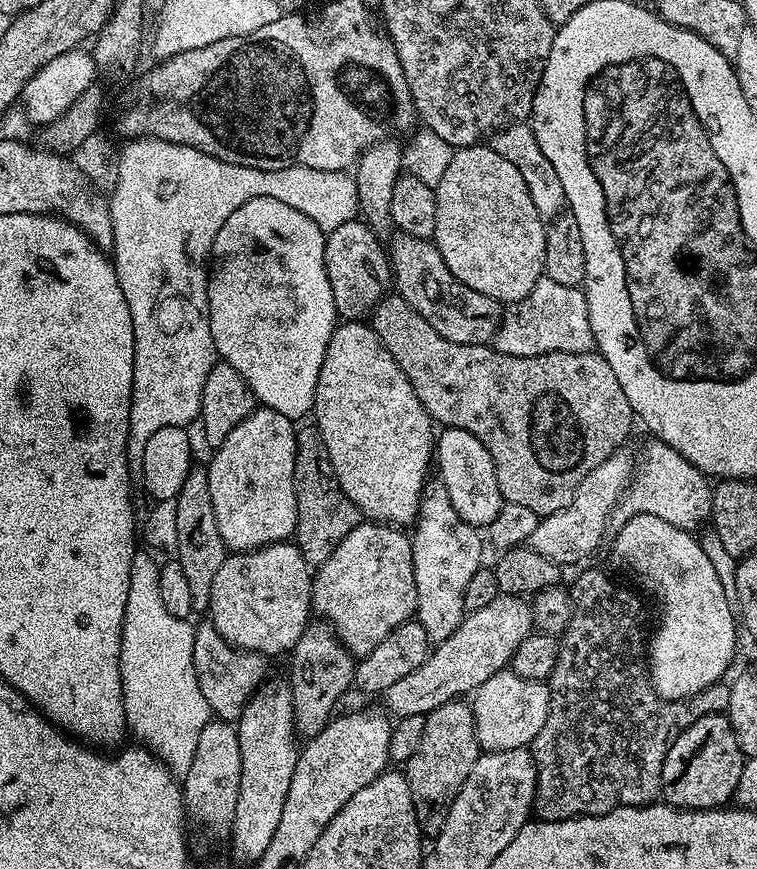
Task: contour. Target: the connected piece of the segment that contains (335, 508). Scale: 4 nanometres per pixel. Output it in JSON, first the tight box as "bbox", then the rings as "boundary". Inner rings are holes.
{"bbox":[292,426,362,566],"boundary":[[[315,426],[301,427],[296,433],[296,457],[294,458],[294,474],[292,475],[296,491],[296,530],[294,543],[304,555],[309,565],[319,566],[330,558],[330,554],[362,523],[362,514],[350,498],[338,486],[338,478],[334,474],[334,466],[330,462],[330,454],[326,450],[320,429]]]}

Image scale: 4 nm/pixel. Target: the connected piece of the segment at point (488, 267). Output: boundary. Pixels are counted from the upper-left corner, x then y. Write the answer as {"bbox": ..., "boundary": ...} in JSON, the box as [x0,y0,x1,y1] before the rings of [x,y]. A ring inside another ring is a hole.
{"bbox":[434,143,546,302],"boundary":[[[483,143],[471,148],[457,148],[452,153],[440,183],[434,188],[436,194],[436,234],[434,243],[442,254],[450,274],[458,278],[470,290],[489,296],[497,302],[515,302],[530,294],[544,276],[546,258],[546,222],[534,210],[534,201],[522,174],[518,174],[514,162],[506,162],[491,146]]]}

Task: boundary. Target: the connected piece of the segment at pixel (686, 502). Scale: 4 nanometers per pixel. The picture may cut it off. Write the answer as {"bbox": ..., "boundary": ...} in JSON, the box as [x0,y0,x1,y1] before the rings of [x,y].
{"bbox":[618,439,712,530],"boundary":[[[649,439],[644,448],[644,457],[638,460],[631,483],[618,504],[621,517],[638,514],[654,514],[679,528],[696,530],[700,523],[712,514],[712,489],[709,477],[676,450],[658,439]]]}

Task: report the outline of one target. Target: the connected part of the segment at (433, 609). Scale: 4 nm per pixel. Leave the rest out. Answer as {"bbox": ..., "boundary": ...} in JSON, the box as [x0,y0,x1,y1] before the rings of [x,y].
{"bbox":[410,478,485,645],"boundary":[[[438,478],[429,479],[424,485],[415,528],[416,533],[410,536],[416,583],[414,616],[426,630],[429,641],[437,645],[450,638],[450,634],[454,634],[464,620],[464,595],[468,592],[472,575],[480,568],[480,555],[485,545],[481,533],[456,513],[454,502],[450,502],[450,494],[446,494],[446,486]]]}

